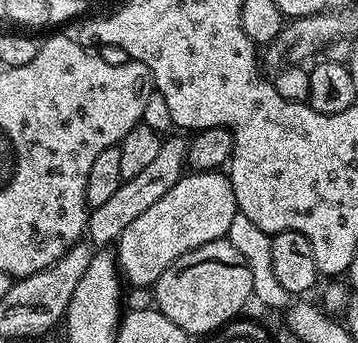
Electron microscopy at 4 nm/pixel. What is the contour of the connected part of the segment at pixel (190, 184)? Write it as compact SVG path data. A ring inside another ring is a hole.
M198 170L186 173L167 192L155 200L143 216L123 228L115 243L115 257L120 277L133 286L152 287L187 252L208 242L220 242L231 228L231 220L238 214L235 192L228 177L216 170Z

